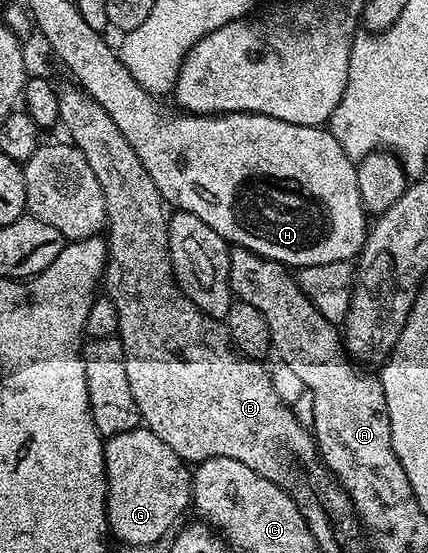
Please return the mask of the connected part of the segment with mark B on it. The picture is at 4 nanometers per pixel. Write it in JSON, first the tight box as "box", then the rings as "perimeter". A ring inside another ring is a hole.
{"box":[59,86,317,482],"perimeter":[[[79,86],[71,87],[59,89],[59,127],[68,131],[67,139],[75,144],[76,149],[86,158],[86,162],[90,162],[90,170],[94,170],[94,178],[98,178],[98,186],[102,186],[102,198],[106,198],[108,262],[104,266],[102,288],[114,302],[114,310],[118,310],[118,335],[124,351],[126,379],[130,382],[130,394],[134,394],[134,402],[140,411],[141,421],[151,432],[158,434],[158,438],[162,438],[162,442],[166,442],[166,446],[170,446],[170,450],[174,450],[174,454],[178,454],[180,459],[185,462],[199,462],[210,458],[234,458],[234,462],[242,462],[244,465],[250,466],[250,470],[254,470],[254,474],[277,482],[284,482],[284,479],[291,474],[295,464],[312,464],[315,460],[317,463],[316,441],[309,425],[305,421],[303,424],[288,409],[288,404],[280,397],[280,392],[276,389],[271,374],[263,368],[265,365],[259,360],[252,360],[248,356],[240,355],[232,346],[232,340],[228,336],[227,323],[218,321],[213,316],[208,316],[202,310],[198,310],[198,306],[194,306],[194,302],[190,302],[190,298],[186,298],[186,294],[176,284],[176,276],[172,272],[172,259],[168,249],[169,213],[166,211],[166,205],[160,196],[158,186],[154,186],[154,178],[150,178],[150,174],[146,174],[146,166],[142,166],[138,154],[134,154],[134,146],[130,146],[130,142],[126,142],[122,130],[118,130],[118,125],[115,124],[114,118],[110,118],[110,114],[106,114],[106,110],[102,110],[102,106],[93,96],[89,96]]]}

